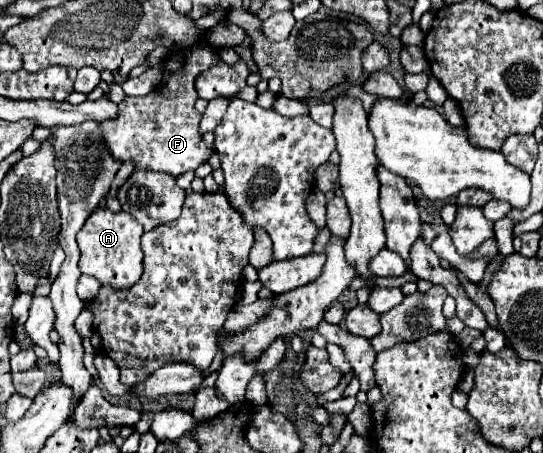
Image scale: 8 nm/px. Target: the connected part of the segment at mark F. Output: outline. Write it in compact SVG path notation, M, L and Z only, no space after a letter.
M196 42L194 46L184 48L184 54L188 58L180 58L180 54L174 54L172 58L168 58L164 62L164 74L162 74L162 82L156 86L156 90L152 90L146 96L126 96L120 104L118 104L118 116L110 118L110 120L102 120L98 122L102 128L102 138L110 150L110 154L120 160L120 162L134 162L134 168L138 170L158 170L158 172L168 172L172 176L180 176L188 170L196 170L202 162L206 162L212 154L212 148L206 148L202 142L202 136L198 132L198 122L200 122L200 112L194 110L194 102L198 98L196 92L196 76L200 76L202 72L206 72L208 68L216 66L220 62L220 50L216 46L212 46L210 42Z

